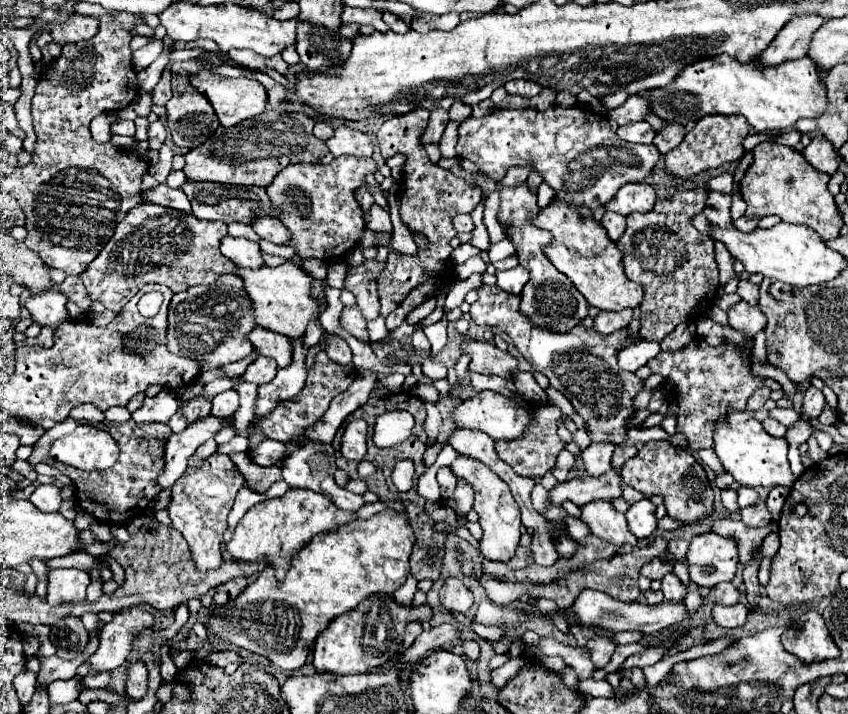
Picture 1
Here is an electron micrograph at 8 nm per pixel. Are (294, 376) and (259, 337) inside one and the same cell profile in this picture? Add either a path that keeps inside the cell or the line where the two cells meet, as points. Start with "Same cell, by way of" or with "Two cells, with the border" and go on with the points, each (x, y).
Two cells, with the border (279, 368), (286, 368), (286, 366), (289, 366), (291, 364), (291, 359), (293, 359), (293, 345), (291, 345), (291, 340)

